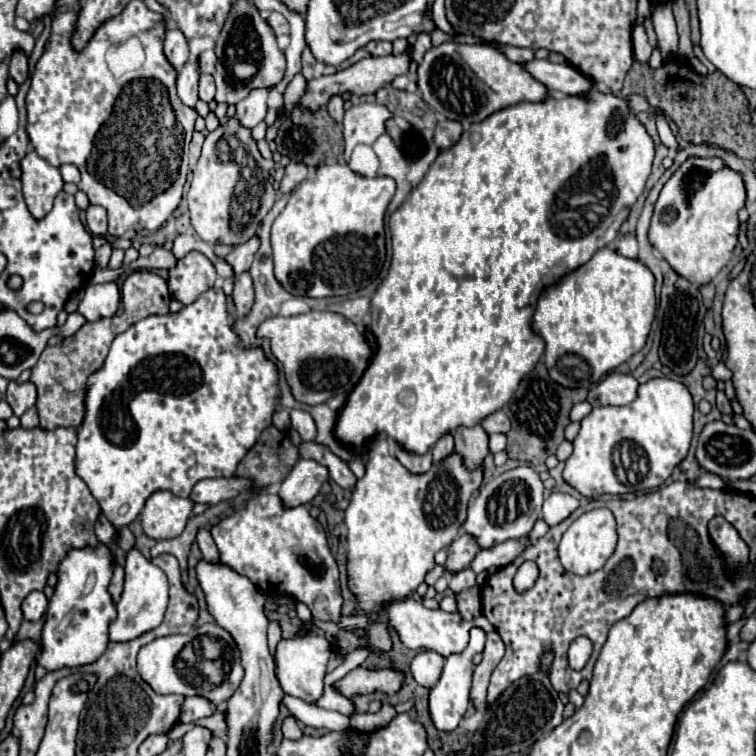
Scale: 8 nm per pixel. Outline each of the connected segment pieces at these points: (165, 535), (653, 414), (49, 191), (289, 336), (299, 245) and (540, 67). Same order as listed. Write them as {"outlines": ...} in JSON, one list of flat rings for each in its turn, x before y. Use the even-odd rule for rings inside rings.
{"outlines":[[[169,491,153,493,141,511,141,525,151,539,173,539,183,533,191,517,193,501]],[[649,379,639,387,633,403,623,407,597,407,583,421,573,441,575,449,565,461,563,479,583,497,603,493,623,495,663,485,685,459,693,435,693,399,687,387,671,379]],[[35,151,21,159,23,197,33,217,45,217,53,207,53,197,63,189,63,179,57,167,49,165]],[[309,311,295,317,271,317,257,329,259,337,269,337,273,355,283,363,287,381,297,401,319,405,339,393,351,393,361,381,373,351,355,323,333,311]],[[345,163,321,165,311,179,305,179,289,197,287,207,275,219,271,229,273,263,277,279,291,295,307,297,341,297,367,287,385,263,385,227,383,217,395,193,391,177,363,177,353,173]],[[533,59,529,63,523,63,523,67,547,87,549,93,553,95,577,95,585,93,593,87,593,83,581,75,577,69,573,69,569,63,555,65,549,63,547,59]]]}

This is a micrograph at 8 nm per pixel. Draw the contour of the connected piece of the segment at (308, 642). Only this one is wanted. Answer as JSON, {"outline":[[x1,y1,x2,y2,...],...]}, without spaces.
{"outline":[[323,635,317,637,291,637,287,641,279,641,277,645,277,677,283,693,303,699,309,705,315,705,323,695,323,677,327,673,331,647]]}

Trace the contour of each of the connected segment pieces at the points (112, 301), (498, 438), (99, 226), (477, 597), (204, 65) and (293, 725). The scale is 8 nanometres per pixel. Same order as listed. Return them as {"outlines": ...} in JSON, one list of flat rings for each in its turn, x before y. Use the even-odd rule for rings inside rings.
{"outlines":[[[89,283,79,303,79,313,87,321,113,317,119,309,119,301,121,301,121,295,119,295,117,283]],[[493,433,493,435,489,437,489,449,491,449,491,453,503,451,505,445,507,445,507,435,505,435,505,433]],[[99,205,87,207,87,227,93,235,107,235,107,211]],[[479,585,475,587,469,587,465,591,459,591,455,593,455,601,457,601,457,613,467,619,467,621,473,621,475,617,481,615,481,593,479,593],[473,609,473,615,469,615,469,611],[477,609,477,613,475,613]],[[205,51,199,55,201,61,201,73,213,73,215,71,215,51]],[[291,715,283,719,283,723,281,723,281,731,283,731,283,735,285,735,287,739,303,737,303,735,301,735,301,729,299,729,299,725,297,725,297,721,295,721,295,717,291,717]]]}

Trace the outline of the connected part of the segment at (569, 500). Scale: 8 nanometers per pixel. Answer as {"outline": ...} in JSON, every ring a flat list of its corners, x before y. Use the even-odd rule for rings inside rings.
{"outline":[[551,493,545,503,543,503,543,511,541,511,541,519,553,527,557,523,561,523,563,519,567,519,575,509,579,507,579,501,567,493]]}

